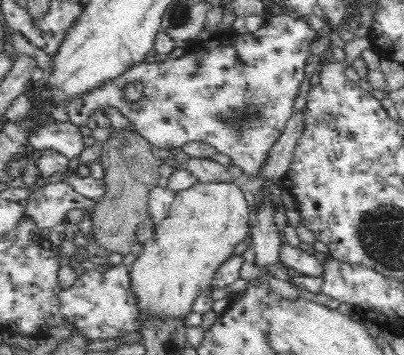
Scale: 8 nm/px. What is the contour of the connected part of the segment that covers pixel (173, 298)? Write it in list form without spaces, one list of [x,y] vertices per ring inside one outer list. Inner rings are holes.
[[[198,182],[189,190],[185,189],[184,191],[177,192],[174,195],[174,201],[169,211],[169,216],[156,225],[154,234],[142,245],[142,251],[140,255],[136,257],[135,263],[133,263],[133,269],[130,271],[130,284],[132,285],[131,293],[135,293],[139,301],[139,308],[141,308],[141,323],[151,312],[163,314],[163,316],[167,317],[177,316],[177,318],[183,318],[189,315],[190,307],[193,305],[193,302],[210,289],[210,284],[211,281],[213,281],[215,272],[229,259],[229,257],[234,255],[233,251],[235,251],[235,247],[237,247],[239,243],[249,242],[253,213],[254,210],[247,205],[245,192],[243,192],[243,189],[239,189],[233,182]]]

